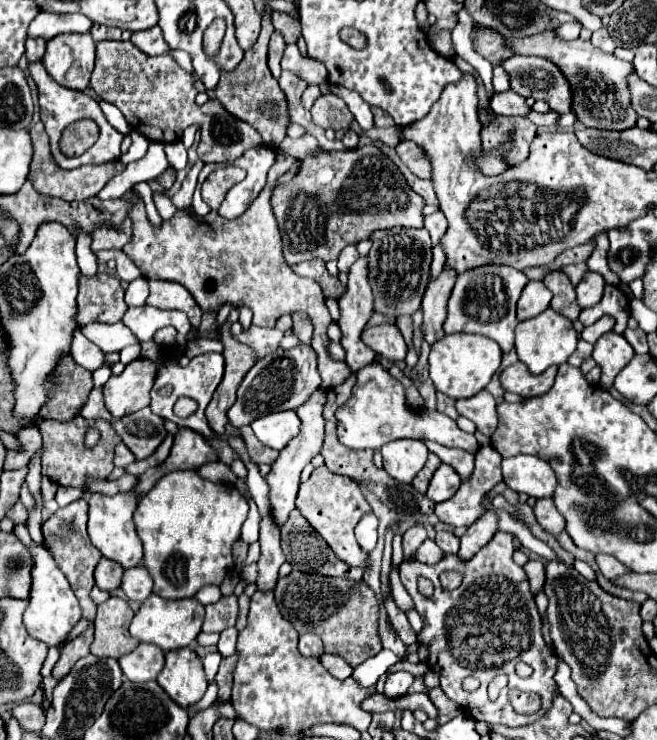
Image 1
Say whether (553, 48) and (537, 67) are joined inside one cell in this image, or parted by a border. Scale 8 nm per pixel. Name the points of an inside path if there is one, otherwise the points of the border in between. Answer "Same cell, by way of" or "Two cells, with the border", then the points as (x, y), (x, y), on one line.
Two cells, with the border (513, 55), (547, 58), (557, 65), (566, 77), (566, 80), (569, 81), (570, 88), (573, 91), (573, 107), (571, 107), (571, 111)

